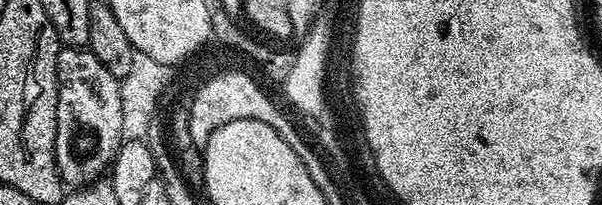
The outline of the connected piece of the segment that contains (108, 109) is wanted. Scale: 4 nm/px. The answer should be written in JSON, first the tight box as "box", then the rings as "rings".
{"box":[55,46,123,188],"rings":[[[63,46],[57,56],[57,72],[59,73],[59,87],[57,88],[57,140],[55,141],[55,163],[59,169],[59,175],[63,177],[64,183],[68,187],[78,188],[86,186],[98,179],[99,174],[108,169],[115,160],[115,153],[119,150],[119,143],[123,138],[122,134],[122,108],[121,108],[121,90],[120,79],[113,76],[113,72],[109,72],[109,68],[105,68],[105,64],[101,64],[101,60],[97,60],[97,56],[93,56],[90,48],[80,48],[77,46]]]}

